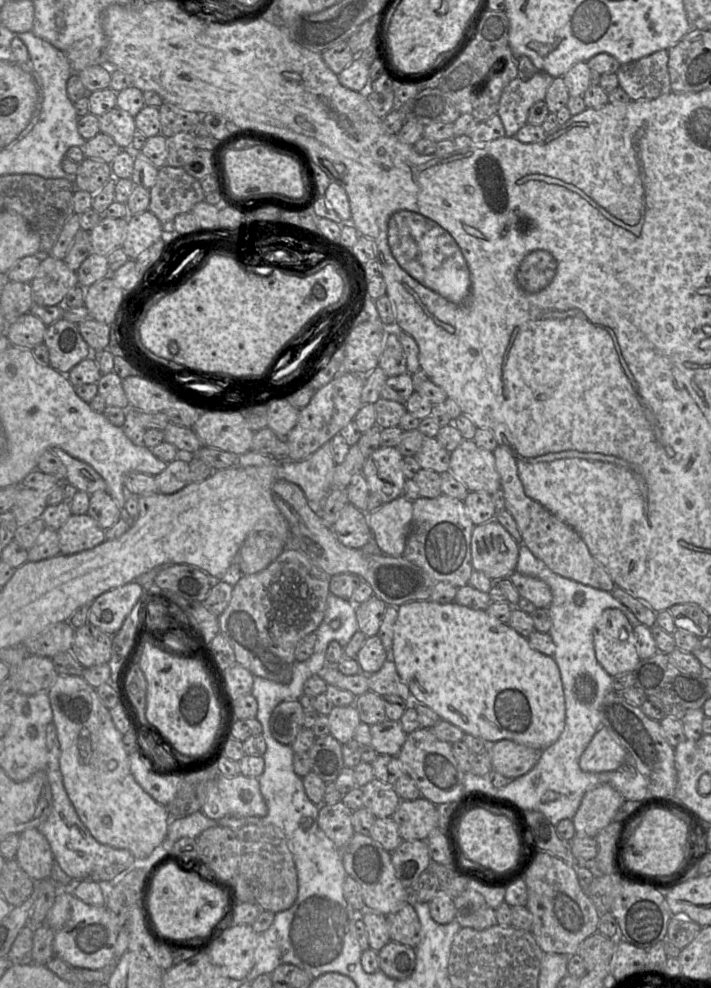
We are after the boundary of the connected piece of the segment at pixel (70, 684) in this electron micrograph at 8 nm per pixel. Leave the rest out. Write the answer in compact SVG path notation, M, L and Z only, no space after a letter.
M57 675L53 684L47 691L49 696L50 705L53 712L53 722L56 726L57 737L60 744L60 758L59 766L62 774L62 781L64 788L68 794L70 801L72 802L80 820L88 828L91 835L99 842L105 845L109 845L115 848L127 849L135 857L136 860L145 860L152 852L162 844L164 841L167 828L170 822L170 816L167 809L157 803L149 794L147 794L140 785L136 782L130 770L129 755L124 749L122 737L123 735L115 727L112 717L110 715L110 709L108 709L101 699L99 698L96 688L90 686L82 676L76 675Z

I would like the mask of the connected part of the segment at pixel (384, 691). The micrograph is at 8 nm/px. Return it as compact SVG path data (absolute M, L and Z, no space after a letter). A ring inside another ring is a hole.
M390 657L378 672L369 675L369 689L380 696L398 695L406 701L412 701L411 692L401 680L396 665Z

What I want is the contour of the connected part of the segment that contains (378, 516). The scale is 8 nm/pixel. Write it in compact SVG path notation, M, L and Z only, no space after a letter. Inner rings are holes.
M402 495L367 514L372 537L382 554L403 556L413 516L413 502Z

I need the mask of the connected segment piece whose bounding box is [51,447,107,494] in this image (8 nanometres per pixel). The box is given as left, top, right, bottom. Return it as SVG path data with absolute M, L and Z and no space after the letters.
M59 447L51 451L62 461L66 467L66 481L76 487L79 491L92 494L98 490L107 490L106 481L89 464L74 458Z

